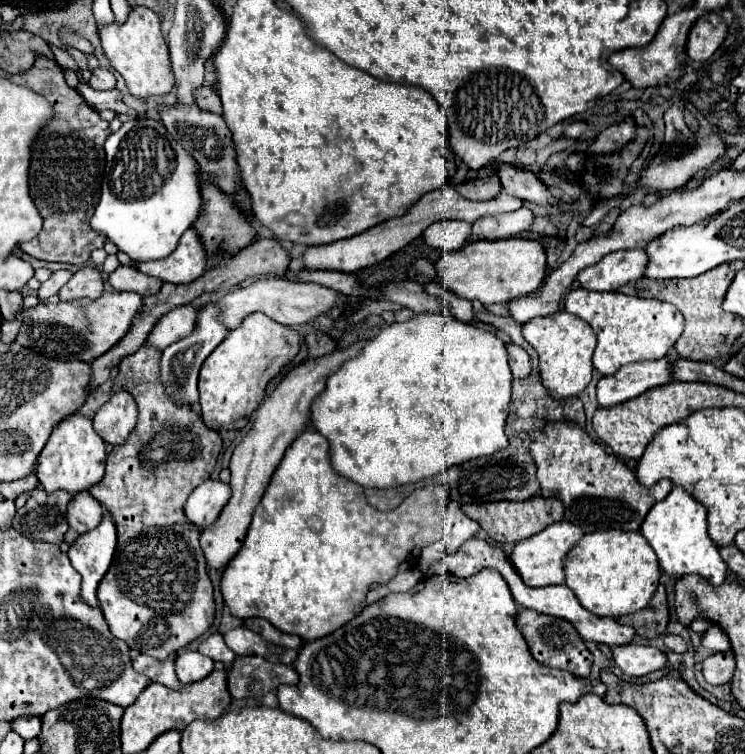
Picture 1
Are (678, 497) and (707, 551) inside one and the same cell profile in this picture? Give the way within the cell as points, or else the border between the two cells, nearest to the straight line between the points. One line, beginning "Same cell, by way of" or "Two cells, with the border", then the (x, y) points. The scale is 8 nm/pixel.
Same cell, by way of (688, 512), (689, 549), (706, 559), (710, 553)

